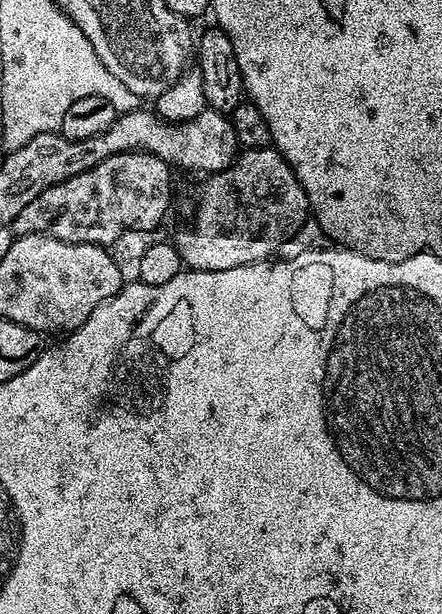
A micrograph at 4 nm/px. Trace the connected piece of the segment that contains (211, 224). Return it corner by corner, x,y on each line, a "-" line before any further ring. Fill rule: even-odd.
274,147
267,149
244,149
237,156
229,169
223,169
220,173
211,174
207,178
208,181
200,189
200,198
196,201
196,214
192,217
192,225
188,225
185,229
180,229
174,236
174,244
178,255
184,260
185,266
189,270
201,273
202,271
226,271
234,267
242,267
243,265
258,265
267,262
269,259
275,258
279,254
280,248
288,239
290,239
302,227
304,221
310,217
308,200
306,199
306,191
302,187
302,183
296,178
296,172
290,167
290,163
286,163
286,159

